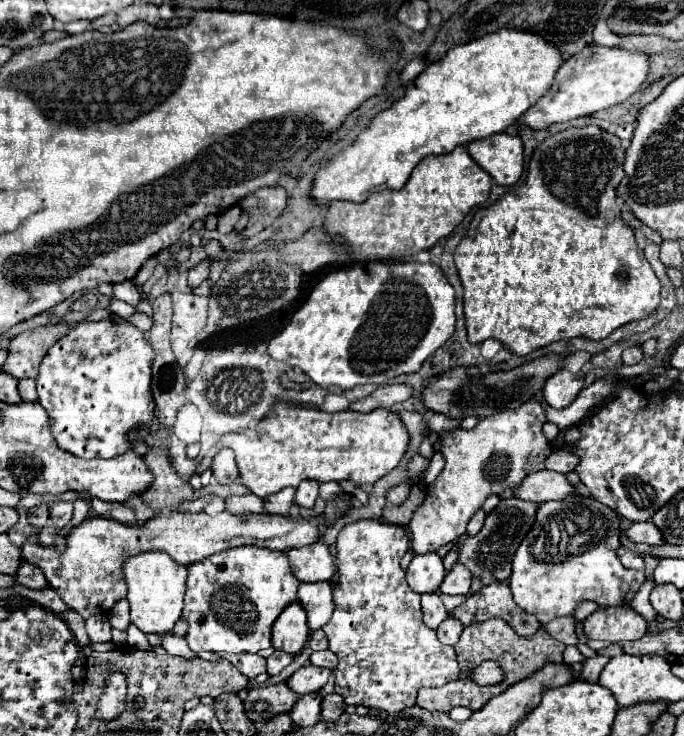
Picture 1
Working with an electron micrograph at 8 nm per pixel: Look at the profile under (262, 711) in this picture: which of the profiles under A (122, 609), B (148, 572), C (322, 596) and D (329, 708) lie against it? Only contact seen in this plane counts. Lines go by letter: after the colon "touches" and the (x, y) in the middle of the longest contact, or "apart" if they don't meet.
A: apart
B: apart
C: apart
D: apart

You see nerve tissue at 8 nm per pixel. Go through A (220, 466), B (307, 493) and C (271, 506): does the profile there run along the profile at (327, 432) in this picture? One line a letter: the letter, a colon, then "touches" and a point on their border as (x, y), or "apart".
A: touches (235, 460)
B: touches (307, 479)
C: touches (280, 491)

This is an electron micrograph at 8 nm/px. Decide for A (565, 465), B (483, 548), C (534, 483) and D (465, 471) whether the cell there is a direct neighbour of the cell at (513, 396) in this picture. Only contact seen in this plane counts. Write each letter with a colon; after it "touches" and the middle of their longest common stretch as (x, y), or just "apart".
A: apart
B: apart
C: apart
D: touches (506, 409)

